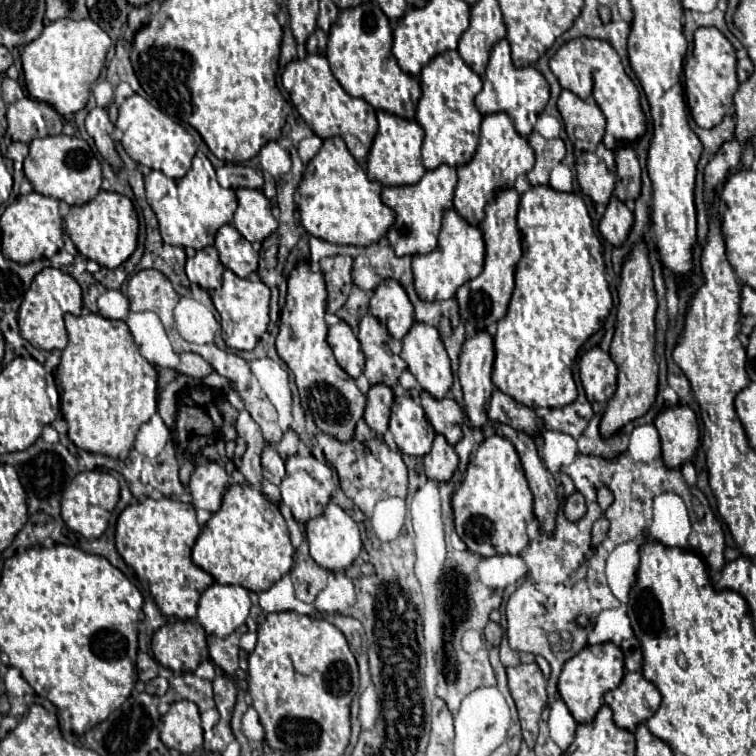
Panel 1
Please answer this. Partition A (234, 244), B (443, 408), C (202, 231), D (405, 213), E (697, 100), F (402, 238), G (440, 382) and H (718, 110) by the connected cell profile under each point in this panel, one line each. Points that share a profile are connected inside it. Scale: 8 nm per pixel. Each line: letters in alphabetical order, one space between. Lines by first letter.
A
B
C
D F
E H
G

